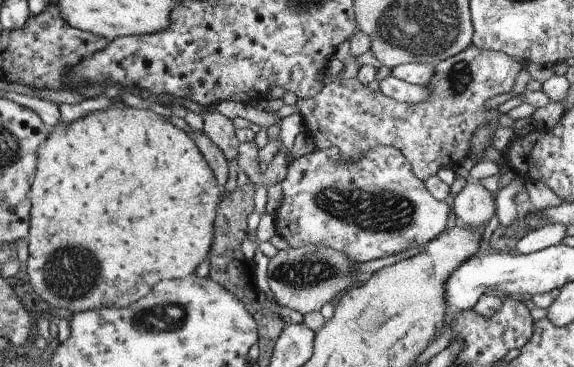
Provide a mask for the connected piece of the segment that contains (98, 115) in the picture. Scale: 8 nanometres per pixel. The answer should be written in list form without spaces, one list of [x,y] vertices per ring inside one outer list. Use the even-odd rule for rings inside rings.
[[[124,105],[123,109],[117,109],[117,107],[109,107],[105,111],[96,111],[85,115],[83,118],[79,118],[69,124],[59,123],[53,128],[49,128],[48,137],[45,142],[38,148],[36,167],[34,172],[34,179],[31,181],[29,190],[26,194],[26,199],[29,201],[30,211],[28,220],[27,236],[27,252],[29,255],[25,261],[25,280],[31,287],[31,291],[37,296],[37,299],[45,302],[49,308],[58,308],[66,310],[69,314],[73,315],[76,312],[85,312],[91,309],[98,309],[101,307],[107,308],[125,308],[126,306],[133,305],[135,301],[138,301],[143,295],[146,295],[151,289],[162,280],[171,279],[184,279],[190,274],[195,272],[196,267],[206,258],[208,258],[209,251],[212,247],[212,240],[214,239],[214,220],[216,217],[216,211],[218,210],[218,204],[220,201],[221,189],[217,188],[215,177],[211,172],[211,169],[207,166],[205,159],[200,155],[194,142],[188,137],[186,133],[177,129],[168,123],[164,117],[159,114],[153,113],[149,109],[133,109]]]

